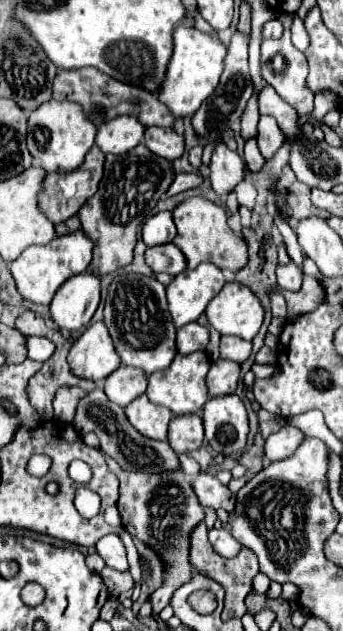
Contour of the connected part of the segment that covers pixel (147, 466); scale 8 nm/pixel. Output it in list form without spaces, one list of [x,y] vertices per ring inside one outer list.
[[[97,387],[95,391],[87,393],[79,407],[77,407],[77,417],[73,421],[75,429],[79,433],[83,431],[93,431],[99,441],[101,441],[101,449],[105,455],[113,457],[119,467],[123,467],[123,471],[141,471],[141,473],[161,473],[161,471],[173,471],[179,469],[179,459],[177,453],[169,447],[169,443],[163,441],[151,441],[143,435],[139,435],[139,431],[135,431],[135,427],[131,427],[123,407],[111,403],[107,399],[107,395],[103,393],[101,387]]]

